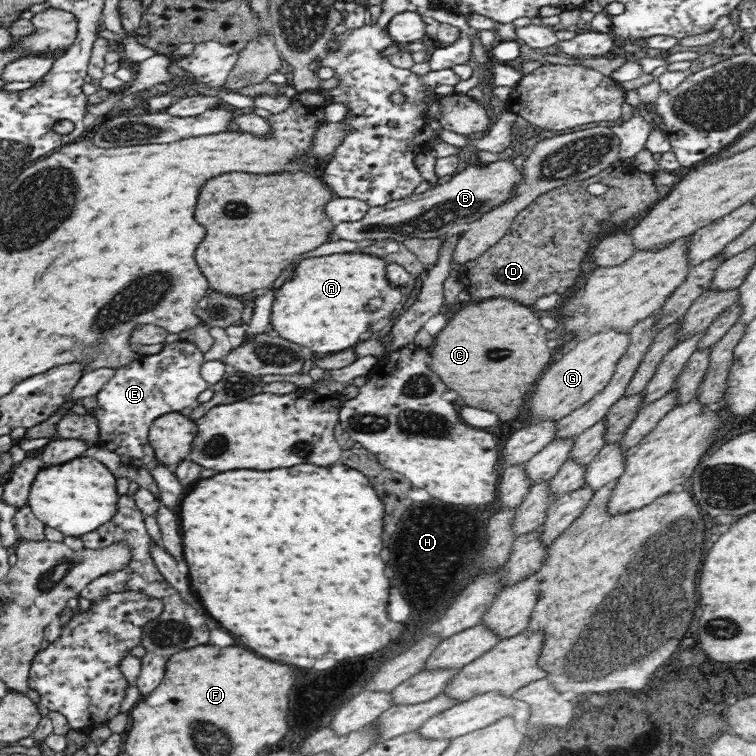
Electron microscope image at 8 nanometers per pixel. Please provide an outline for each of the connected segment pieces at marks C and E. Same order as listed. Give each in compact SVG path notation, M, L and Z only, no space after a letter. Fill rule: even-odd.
M504 297L488 298L479 300L480 304L461 304L452 309L449 314L454 314L448 322L448 326L436 336L436 340L429 350L431 360L428 362L428 368L440 380L454 392L462 396L462 400L468 406L488 410L500 416L500 420L514 420L518 414L521 417L524 414L524 400L526 394L532 390L532 386L542 370L552 362L552 350L546 344L546 328L540 326L540 320L534 316L532 308L524 306L518 301ZM506 350L506 356L490 358L490 352Z
M177 341L166 344L158 354L151 356L139 355L129 365L122 366L114 371L112 378L104 384L98 392L98 408L92 410L99 426L98 444L121 458L123 465L130 465L137 469L144 469L151 474L158 487L157 498L170 510L176 510L182 496L184 496L184 485L168 467L162 467L160 460L156 459L156 453L149 443L149 428L153 420L169 412L181 412L186 406L198 404L198 395L210 386L203 380L200 374L200 366L204 364L203 353L187 341Z

